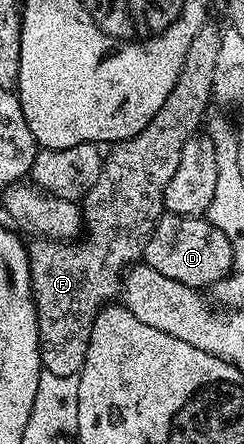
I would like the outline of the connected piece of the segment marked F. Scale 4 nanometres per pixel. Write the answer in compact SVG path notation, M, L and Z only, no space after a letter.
M203 24L197 35L193 35L189 51L185 51L185 63L181 63L181 75L177 75L173 91L169 91L165 103L161 103L161 111L157 111L157 115L153 115L153 119L149 119L149 123L145 123L145 127L137 131L137 135L133 135L128 141L116 141L108 148L111 150L106 150L97 183L93 183L91 190L81 198L85 236L74 243L35 239L27 245L31 297L35 301L35 314L39 324L39 360L46 372L66 377L78 374L85 363L95 316L104 305L118 298L115 296L119 293L119 285L121 289L121 278L125 270L142 258L143 245L155 230L155 222L165 212L163 207L165 187L169 179L173 179L173 171L177 171L177 163L181 159L181 147L185 147L185 139L194 137L200 132L208 116L207 104L213 101L214 71L217 51L221 46L220 32L220 26Z

